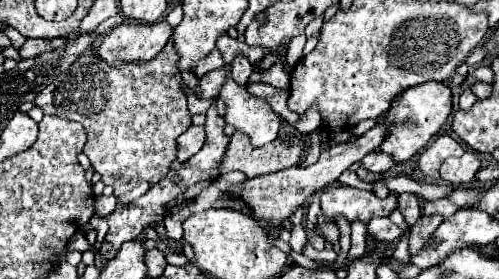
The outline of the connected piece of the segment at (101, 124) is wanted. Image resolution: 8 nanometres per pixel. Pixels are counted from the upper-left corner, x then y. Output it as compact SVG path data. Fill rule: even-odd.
M168 41L168 45L152 61L108 65L98 55L82 53L78 61L72 63L72 69L60 73L50 85L36 93L34 103L44 113L74 119L86 127L88 143L84 147L84 153L92 161L94 171L102 175L104 185L114 187L114 197L118 199L118 203L132 203L170 171L170 163L176 159L176 139L192 125L186 91L182 89L176 61L178 55L172 47L172 41Z

